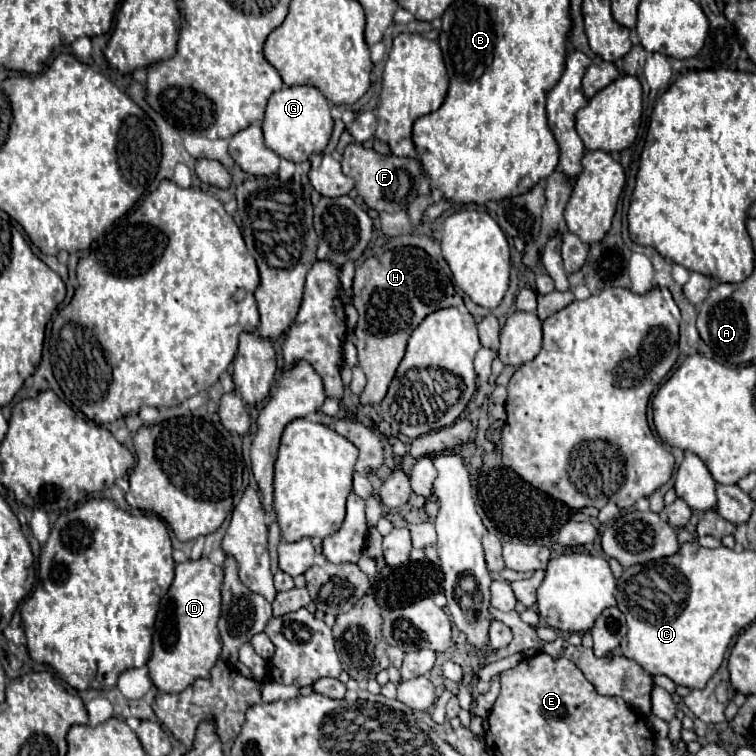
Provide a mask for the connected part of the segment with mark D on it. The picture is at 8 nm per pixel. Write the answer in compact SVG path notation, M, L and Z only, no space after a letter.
M206 557L176 565L176 577L160 601L152 657L148 661L150 679L160 691L180 693L196 679L210 677L210 669L222 651L216 627L222 609L222 583L224 569L210 563Z

